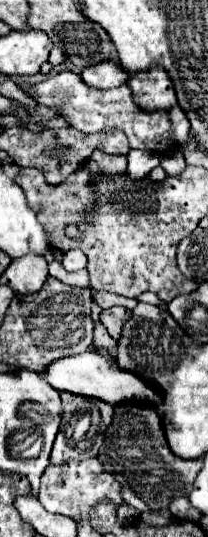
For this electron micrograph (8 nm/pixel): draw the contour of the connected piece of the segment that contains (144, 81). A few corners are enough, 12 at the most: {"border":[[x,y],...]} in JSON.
{"border":[[158,65],[132,75],[136,105],[168,111],[178,103],[168,73]]}

